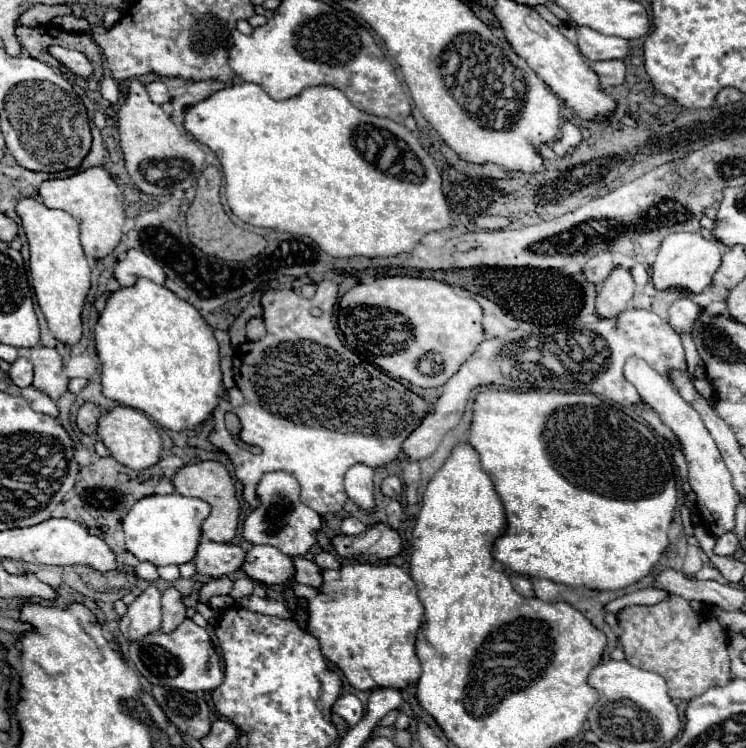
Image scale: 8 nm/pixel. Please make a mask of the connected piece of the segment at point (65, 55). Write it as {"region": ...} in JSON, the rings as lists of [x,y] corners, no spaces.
{"region":[[[53,46],[49,48],[49,52],[65,66],[69,68],[73,74],[77,76],[83,76],[83,78],[89,78],[93,74],[93,66],[89,64],[89,60],[85,60],[85,56],[77,50],[67,50],[67,48],[61,48],[61,46]]]}

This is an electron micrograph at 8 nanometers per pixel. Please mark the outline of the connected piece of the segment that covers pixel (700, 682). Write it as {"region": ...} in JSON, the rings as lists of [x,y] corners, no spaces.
{"region":[[[671,596],[665,602],[659,602],[655,606],[627,606],[619,612],[619,626],[623,628],[623,634],[619,636],[627,662],[661,674],[667,680],[669,686],[669,696],[671,698],[681,698],[681,700],[691,700],[695,696],[701,696],[707,692],[707,688],[713,686],[725,686],[729,684],[729,654],[727,654],[727,632],[721,628],[715,616],[703,616],[695,610],[691,610],[689,602],[681,596]]]}

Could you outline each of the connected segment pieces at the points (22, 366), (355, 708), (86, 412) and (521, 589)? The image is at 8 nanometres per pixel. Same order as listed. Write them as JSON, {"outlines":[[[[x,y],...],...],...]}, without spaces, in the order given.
{"outlines":[[[[17,358],[17,360],[11,364],[9,376],[11,376],[13,384],[17,384],[19,388],[31,386],[31,382],[33,382],[33,364],[31,364],[27,358]]],[[[343,694],[333,706],[333,712],[339,714],[349,726],[355,726],[363,718],[363,704],[353,694]]],[[[85,402],[81,408],[79,408],[79,414],[77,414],[77,426],[81,428],[81,432],[85,434],[93,434],[97,432],[97,422],[101,418],[101,410],[97,408],[97,404],[93,402]]],[[[513,574],[513,576],[511,576],[511,584],[513,584],[513,588],[515,588],[521,596],[527,596],[527,598],[533,598],[533,596],[535,596],[529,578],[525,578],[525,576],[521,576],[521,574]]]]}

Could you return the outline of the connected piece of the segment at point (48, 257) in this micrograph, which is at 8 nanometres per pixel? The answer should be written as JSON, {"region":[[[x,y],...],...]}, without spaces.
{"region":[[[39,198],[21,200],[17,214],[23,220],[23,230],[31,250],[31,276],[37,290],[37,304],[49,324],[49,330],[61,344],[77,344],[81,340],[81,312],[91,288],[91,270],[79,242],[79,224],[61,210],[49,210]]]}

